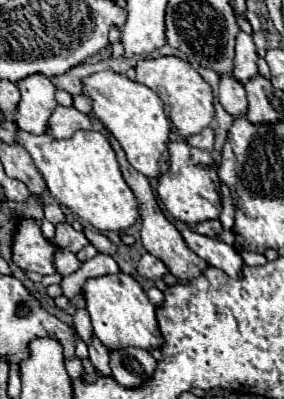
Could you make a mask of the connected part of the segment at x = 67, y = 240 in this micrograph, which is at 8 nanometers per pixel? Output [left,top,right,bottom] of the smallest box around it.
[53,223,89,253]

